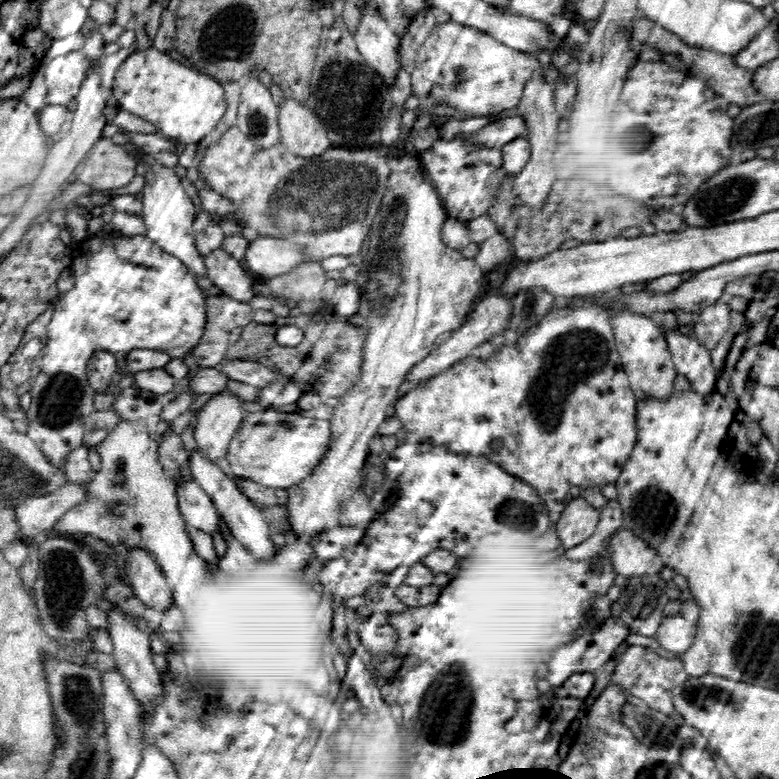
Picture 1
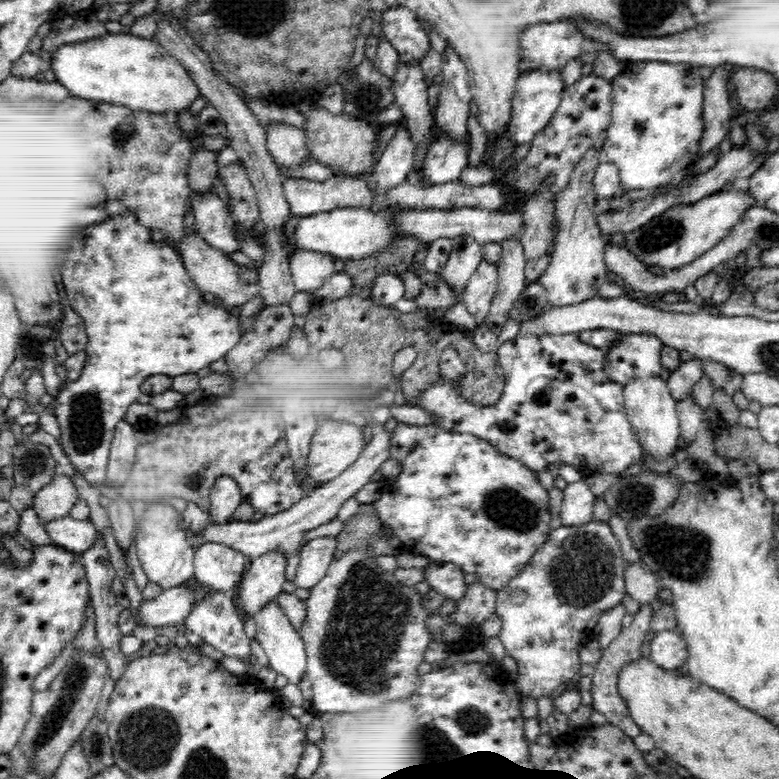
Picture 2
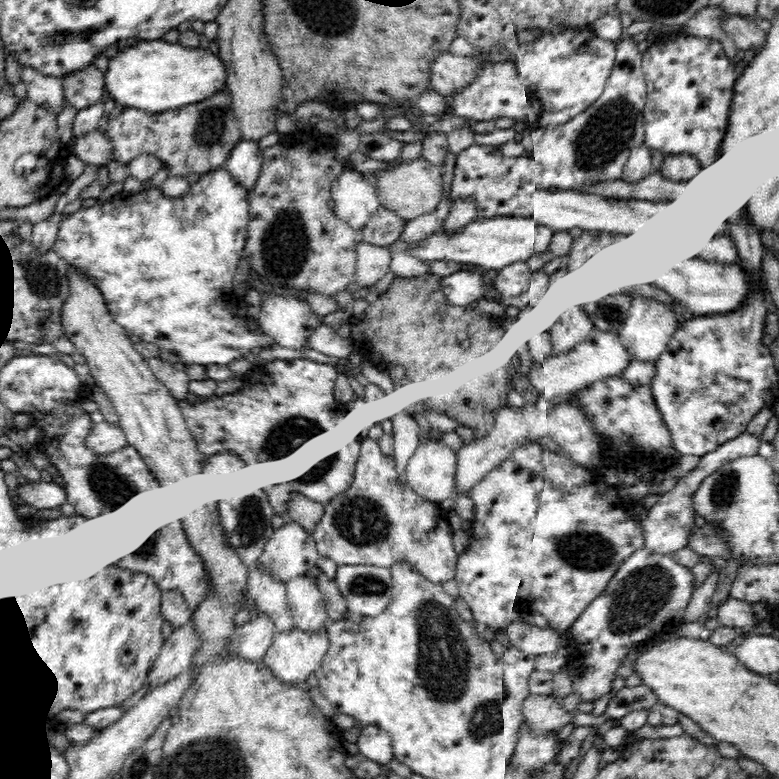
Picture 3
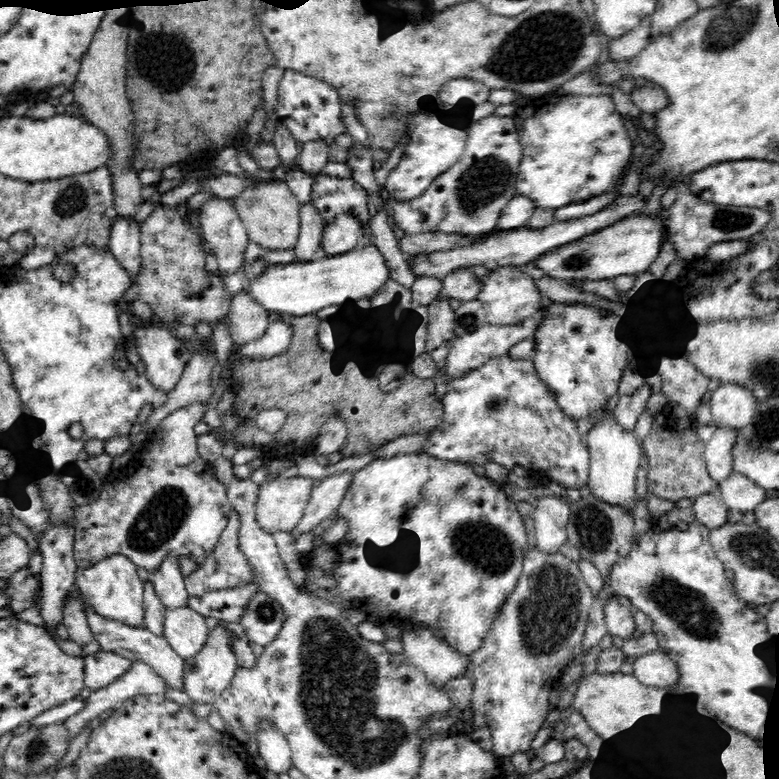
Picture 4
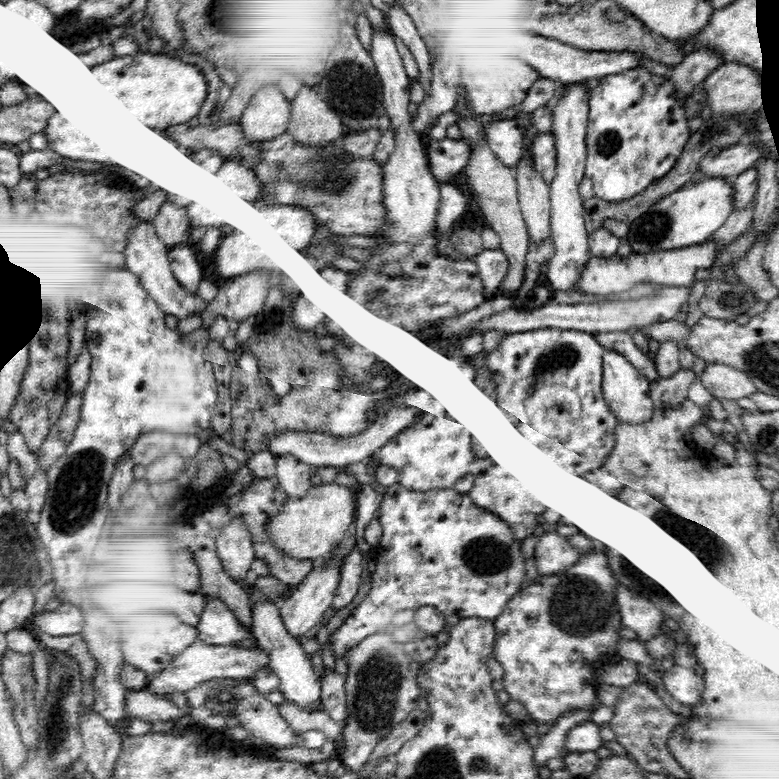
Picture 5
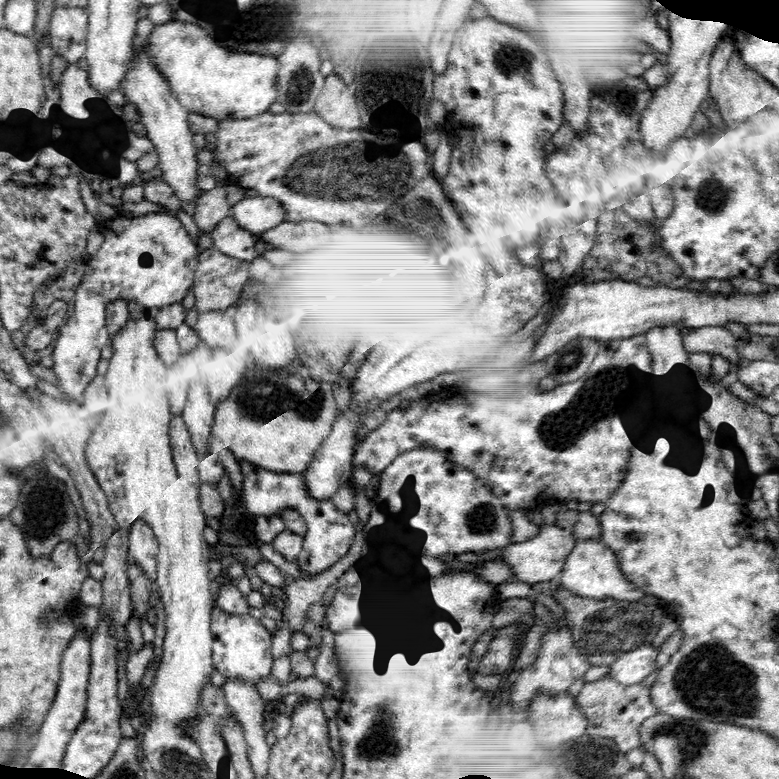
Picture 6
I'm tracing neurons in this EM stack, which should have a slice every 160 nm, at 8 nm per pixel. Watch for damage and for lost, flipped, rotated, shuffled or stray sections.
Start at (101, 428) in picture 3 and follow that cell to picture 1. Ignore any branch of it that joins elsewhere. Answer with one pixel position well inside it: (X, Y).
(4, 529)

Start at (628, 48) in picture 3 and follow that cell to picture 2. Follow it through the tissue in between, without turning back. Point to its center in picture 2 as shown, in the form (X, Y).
(584, 116)

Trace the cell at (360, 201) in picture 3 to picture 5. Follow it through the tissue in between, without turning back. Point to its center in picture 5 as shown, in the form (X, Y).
(267, 117)

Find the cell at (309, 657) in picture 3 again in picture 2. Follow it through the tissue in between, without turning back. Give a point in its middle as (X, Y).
(262, 585)

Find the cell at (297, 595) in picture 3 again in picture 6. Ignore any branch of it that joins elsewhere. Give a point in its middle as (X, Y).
(209, 466)

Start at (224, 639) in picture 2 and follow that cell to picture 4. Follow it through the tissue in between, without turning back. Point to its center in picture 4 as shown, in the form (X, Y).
(153, 650)

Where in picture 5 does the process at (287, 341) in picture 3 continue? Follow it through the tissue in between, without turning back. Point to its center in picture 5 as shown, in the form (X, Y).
(145, 254)

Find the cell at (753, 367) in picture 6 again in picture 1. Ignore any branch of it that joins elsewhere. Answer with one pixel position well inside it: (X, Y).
(710, 328)

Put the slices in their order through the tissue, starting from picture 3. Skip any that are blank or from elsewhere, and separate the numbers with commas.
3, 4, 2, 5, 1, 6

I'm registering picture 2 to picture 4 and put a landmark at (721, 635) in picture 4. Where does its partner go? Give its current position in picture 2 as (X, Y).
(752, 623)

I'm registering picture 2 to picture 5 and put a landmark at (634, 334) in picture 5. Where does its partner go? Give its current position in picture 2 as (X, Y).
(653, 335)

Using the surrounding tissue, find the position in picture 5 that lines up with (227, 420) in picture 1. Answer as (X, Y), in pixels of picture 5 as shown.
(246, 504)

